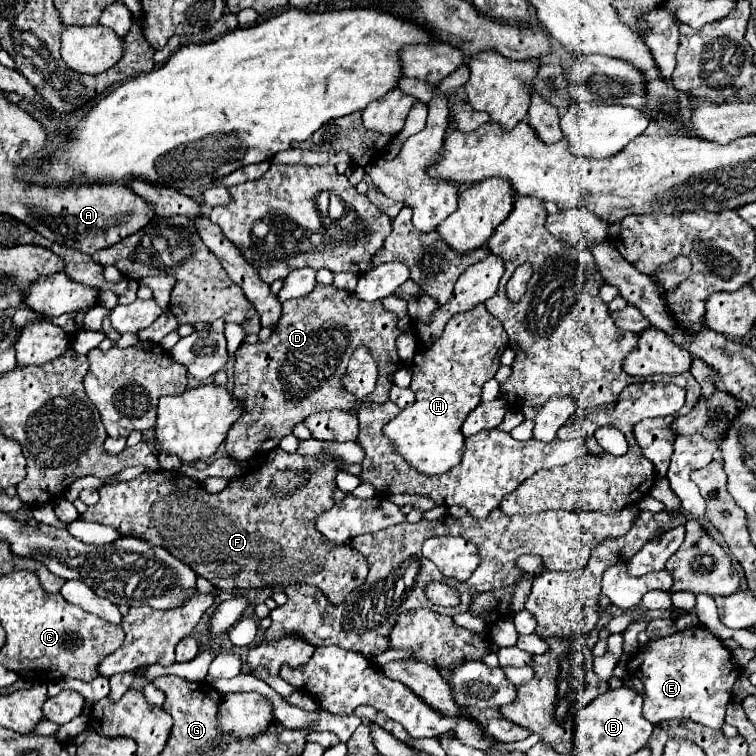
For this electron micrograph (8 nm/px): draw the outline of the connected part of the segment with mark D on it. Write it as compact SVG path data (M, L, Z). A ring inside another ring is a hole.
M315 283L315 289L309 295L303 295L297 299L287 299L283 303L283 317L279 319L279 325L271 333L271 337L265 343L241 345L235 353L233 397L243 403L243 409L241 409L241 417L235 421L235 425L231 425L231 429L227 433L227 439L225 439L227 455L233 459L239 459L239 461L249 461L255 455L263 455L263 453L275 449L279 445L281 437L289 435L293 431L293 425L301 423L303 417L307 417L311 413L327 411L327 409L353 411L355 397L341 385L341 379L347 371L349 357L357 347L367 347L379 367L377 385L369 399L375 403L385 403L389 399L389 391L393 387L393 373L403 365L397 355L397 347L395 347L395 339L401 335L397 321L399 321L399 317L395 317L395 313L387 311L383 307L381 299L359 301L353 293L341 291L335 285Z

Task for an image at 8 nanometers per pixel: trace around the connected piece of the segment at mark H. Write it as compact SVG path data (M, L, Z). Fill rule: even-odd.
M479 303L469 311L455 313L431 349L415 355L411 381L415 403L383 427L395 453L415 471L423 475L441 475L461 463L465 451L461 425L467 413L479 405L483 383L493 379L501 367L499 357L505 347L507 333L501 321L491 317L485 305Z

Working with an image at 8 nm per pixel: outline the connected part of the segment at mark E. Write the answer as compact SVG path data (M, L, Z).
M703 625L651 641L647 653L637 653L629 659L627 669L645 685L643 717L647 721L663 721L663 717L687 717L711 729L723 727L725 707L731 699L733 683L741 671L733 663L731 651Z

